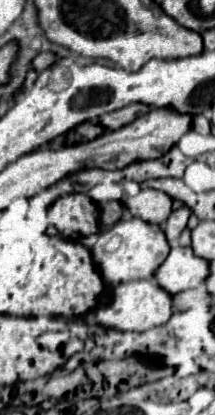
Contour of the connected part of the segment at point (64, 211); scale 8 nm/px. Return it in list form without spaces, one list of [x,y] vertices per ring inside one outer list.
[[[66,194],[50,204],[46,216],[52,226],[58,228],[60,234],[66,236],[66,226],[74,224],[74,218],[82,218],[82,210],[86,210],[86,202],[92,202],[88,194]]]

